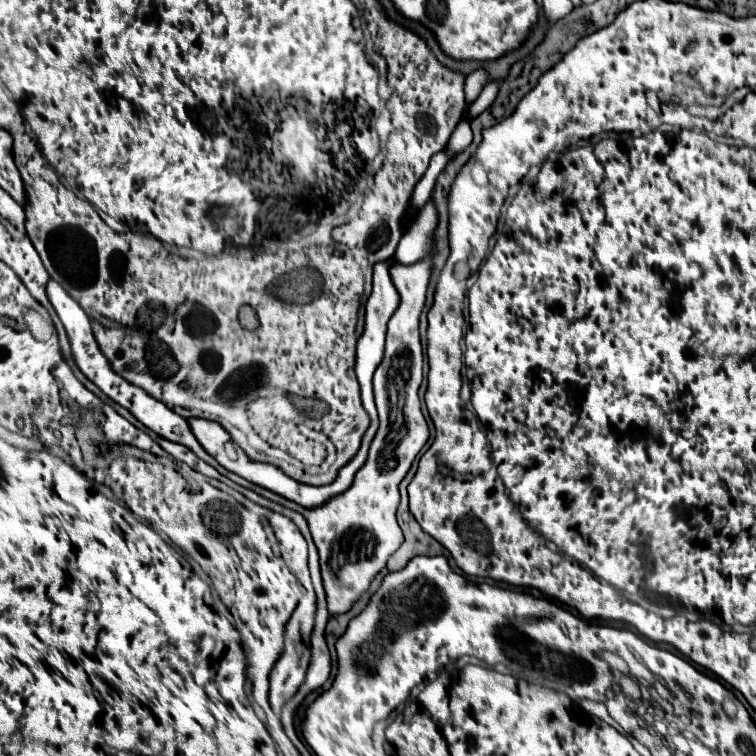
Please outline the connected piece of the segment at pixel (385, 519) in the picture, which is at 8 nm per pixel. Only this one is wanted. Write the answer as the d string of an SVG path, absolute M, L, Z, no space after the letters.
M430 254L424 260L410 264L410 266L404 266L400 262L392 262L390 266L390 278L392 278L394 288L400 294L400 306L392 314L392 320L388 320L386 352L374 372L374 398L376 398L376 408L380 416L380 428L370 444L366 464L356 472L352 486L346 492L330 498L326 504L318 508L310 508L310 510L296 504L296 512L300 512L310 522L308 526L310 526L314 544L320 554L320 568L322 568L324 588L328 596L328 610L332 616L340 612L348 612L352 608L352 604L368 590L372 578L386 566L388 556L392 556L404 540L402 530L396 522L396 508L400 502L398 484L402 482L416 454L422 450L422 446L426 444L430 436L428 424L420 408L420 398L418 398L418 388L422 382L422 344L420 344L420 334L418 334L418 318L420 318L420 312L426 300L428 276L430 276Z

